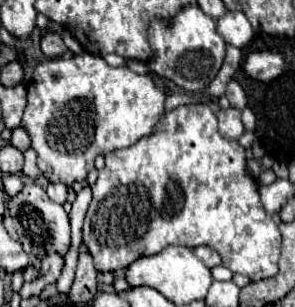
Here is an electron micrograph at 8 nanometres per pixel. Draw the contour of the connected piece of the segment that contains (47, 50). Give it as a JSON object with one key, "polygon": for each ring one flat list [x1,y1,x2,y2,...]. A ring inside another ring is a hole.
{"polygon":[[47,33,43,39,41,39,41,51,47,55,47,57,61,57,67,53,67,47,63,43,63,39,57,35,57,33]]}

